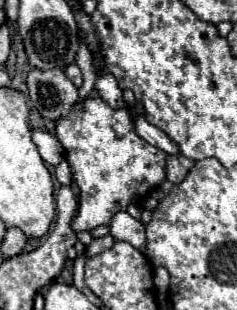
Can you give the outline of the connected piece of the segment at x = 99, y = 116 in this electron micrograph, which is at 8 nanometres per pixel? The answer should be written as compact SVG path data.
M87 97L73 105L73 111L55 123L55 135L65 149L67 163L71 167L73 181L79 187L79 211L73 219L71 227L75 233L93 231L99 225L109 225L111 217L119 211L127 211L131 203L141 203L153 189L157 189L165 181L165 159L163 151L145 143L133 131L133 113L127 107L109 107L101 97Z

